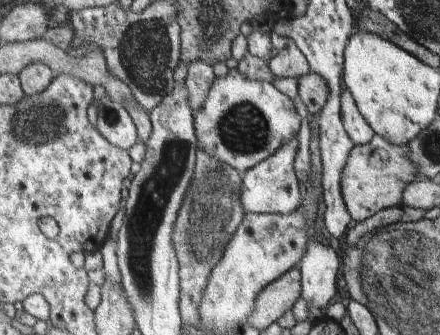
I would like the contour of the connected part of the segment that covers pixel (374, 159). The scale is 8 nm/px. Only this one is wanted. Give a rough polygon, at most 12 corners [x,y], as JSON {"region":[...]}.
{"region":[[377,134],[341,173],[357,223],[402,204],[419,179],[409,144]]}

